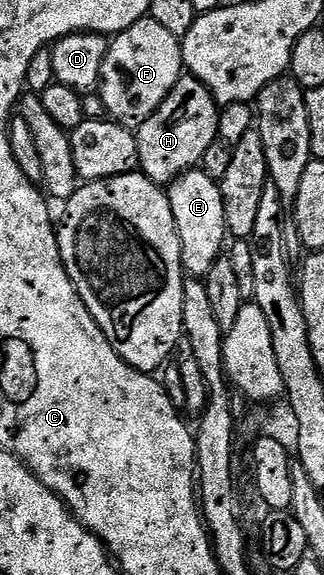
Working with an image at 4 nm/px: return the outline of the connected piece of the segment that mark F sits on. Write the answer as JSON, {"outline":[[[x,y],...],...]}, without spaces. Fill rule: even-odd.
{"outline":[[[151,17],[138,20],[109,42],[106,61],[102,61],[98,94],[105,112],[121,125],[145,123],[158,105],[162,105],[170,89],[174,89],[183,67],[182,43],[178,36],[162,29]]]}

